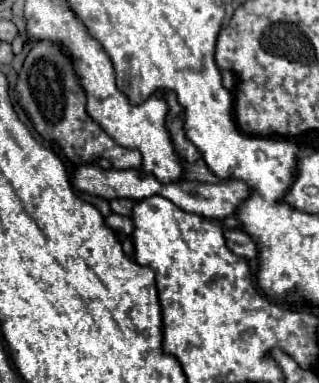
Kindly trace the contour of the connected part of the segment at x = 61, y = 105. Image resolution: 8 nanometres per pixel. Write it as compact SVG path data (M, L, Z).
M36 41L26 55L24 67L16 83L18 103L32 121L34 129L46 139L62 147L66 157L74 165L96 163L98 159L112 161L114 169L138 169L142 165L142 153L138 149L126 149L118 145L88 113L86 93L80 85L72 59L64 49L52 41Z

